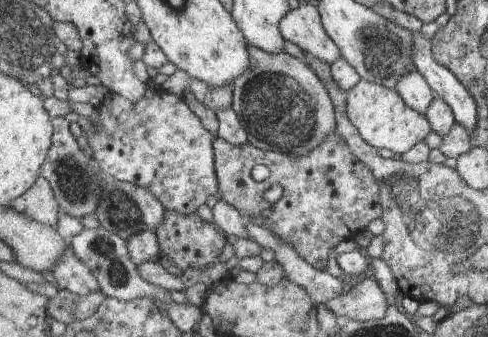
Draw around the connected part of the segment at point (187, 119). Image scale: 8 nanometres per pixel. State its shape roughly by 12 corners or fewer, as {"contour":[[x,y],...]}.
{"contour":[[156,89],[100,107],[89,138],[111,181],[196,214],[219,194],[215,139]]}

